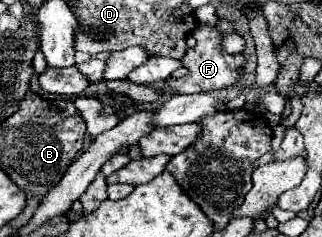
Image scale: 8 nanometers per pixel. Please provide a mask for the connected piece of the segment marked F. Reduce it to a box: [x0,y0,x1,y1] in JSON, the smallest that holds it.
[166,28,244,94]

